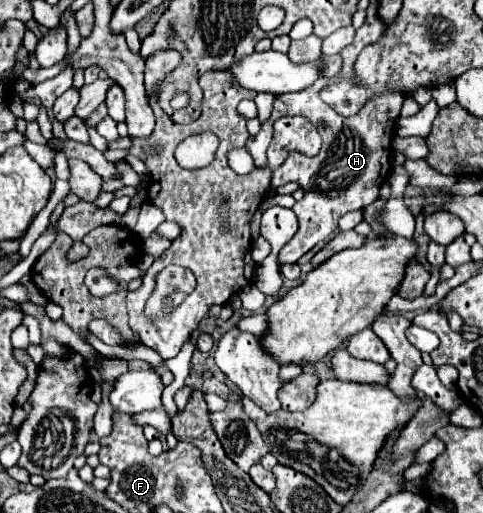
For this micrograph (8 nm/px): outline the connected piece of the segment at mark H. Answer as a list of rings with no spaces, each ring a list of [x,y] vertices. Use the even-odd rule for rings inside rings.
[[[321,77],[316,83],[312,83],[310,87],[302,89],[298,93],[278,95],[274,101],[272,117],[266,123],[262,123],[258,137],[248,141],[248,149],[254,157],[256,167],[266,167],[268,165],[266,149],[272,139],[272,133],[274,133],[272,123],[276,119],[286,117],[286,115],[304,115],[322,131],[322,139],[324,139],[322,157],[308,159],[302,155],[292,155],[290,159],[286,159],[280,167],[276,167],[272,171],[272,185],[284,185],[284,183],[294,181],[304,189],[302,201],[292,207],[294,211],[298,207],[302,207],[298,211],[302,211],[300,215],[304,215],[304,219],[302,219],[304,223],[300,223],[298,233],[292,237],[292,241],[288,241],[280,249],[278,259],[282,263],[296,263],[318,241],[324,241],[330,235],[334,235],[338,229],[338,219],[344,213],[348,213],[352,209],[362,209],[362,207],[368,207],[370,203],[374,203],[378,199],[380,183],[386,181],[386,175],[392,169],[390,141],[394,137],[394,129],[396,129],[396,121],[398,121],[404,97],[398,91],[388,91],[388,95],[384,93],[384,95],[368,101],[358,115],[342,117],[334,109],[330,109],[326,103],[322,103],[322,99],[318,95],[320,89],[324,89],[330,83],[332,83],[332,79]],[[336,137],[338,137],[338,145],[336,145]],[[316,175],[318,175],[318,187],[316,187]]]

